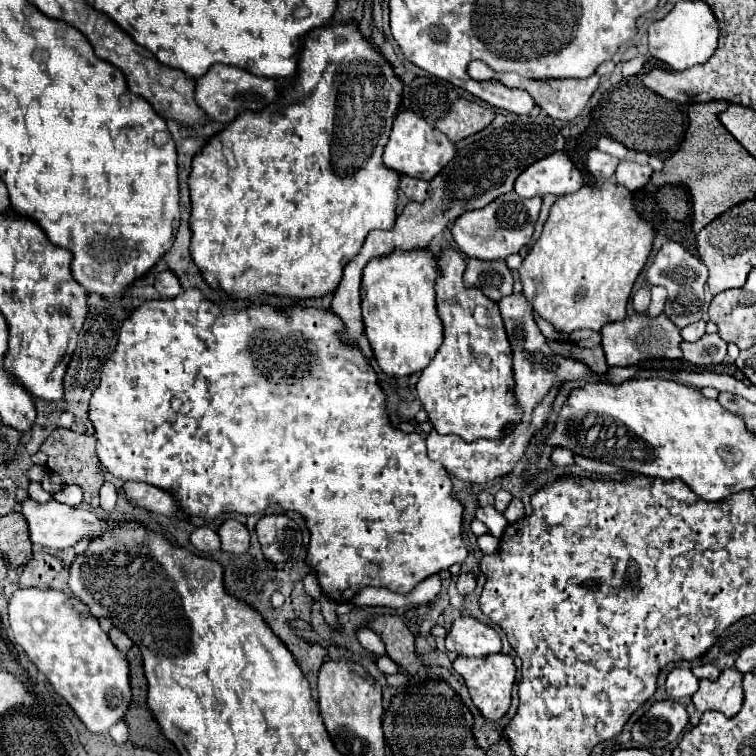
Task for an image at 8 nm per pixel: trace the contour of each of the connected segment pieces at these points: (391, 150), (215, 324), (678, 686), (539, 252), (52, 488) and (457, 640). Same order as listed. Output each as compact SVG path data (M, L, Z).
M403 111L395 117L393 129L391 129L389 141L385 145L385 153L383 153L383 163L389 169L393 169L399 175L409 175L409 177L423 175L425 181L431 181L453 157L455 157L453 143L441 131L427 125L413 111Z
M189 289L173 299L145 301L125 321L119 333L119 343L109 361L103 367L101 383L89 399L89 421L95 429L97 457L101 465L119 479L143 481L169 491L179 503L185 517L215 519L221 513L257 515L269 505L281 505L283 509L299 511L305 517L311 533L307 563L317 571L323 593L335 601L351 601L363 587L387 587L395 593L409 593L425 577L449 569L455 563L463 563L467 547L461 537L461 503L451 497L451 479L441 463L427 457L425 439L421 435L405 435L391 427L385 411L385 393L377 385L377 375L363 359L361 349L345 345L339 339L343 331L341 319L333 311L323 309L289 309L283 313L269 305L253 305L251 309L223 309L203 299L203 293Z
M687 667L671 669L667 675L667 681L665 681L667 697L673 701L687 697L687 695L693 695L697 691L697 687L699 687L699 679Z
M603 183L601 187L581 187L579 191L559 197L551 207L549 219L543 225L539 239L529 249L521 267L517 269L523 295L539 317L549 321L557 333L573 333L577 329L601 331L607 323L623 321L631 287L641 273L653 243L653 227L639 219L633 209L633 195L617 183Z
M45 475L45 479L43 479L41 485L43 485L45 491L57 493L57 491L61 491L61 487L63 487L63 479L59 479L59 475Z
M459 617L445 637L445 647L451 657L489 657L501 651L501 639L481 621Z

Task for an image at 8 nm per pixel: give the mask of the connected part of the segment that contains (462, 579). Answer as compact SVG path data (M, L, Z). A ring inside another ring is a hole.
M461 573L457 579L457 591L461 595L469 595L475 589L475 577L471 573Z

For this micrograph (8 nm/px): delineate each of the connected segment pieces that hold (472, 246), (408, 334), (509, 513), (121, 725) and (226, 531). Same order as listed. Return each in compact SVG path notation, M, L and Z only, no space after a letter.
M509 191L509 195L501 195L499 199L495 199L495 203L489 203L483 209L473 209L463 213L451 225L451 233L457 247L467 257L475 257L483 261L505 259L507 255L517 253L523 245L531 241L539 211L541 211L541 197L521 199L515 191Z
M395 251L387 259L373 259L363 269L361 281L361 313L365 323L365 335L373 349L373 355L381 367L381 371L389 377L409 377L413 373L423 371L437 349L443 343L443 327L435 309L435 289L433 283L437 279L435 257L429 251Z
M513 499L507 509L504 512L504 517L509 523L514 523L518 521L522 516L525 516L525 510L523 503L518 499Z
M125 721L115 723L115 727L109 729L109 735L111 735L117 743L125 743L125 741L129 739L129 727L127 727L127 723L125 723Z
M227 519L221 527L219 527L219 537L221 537L221 549L227 551L227 553L235 553L235 555L241 555L249 549L249 541L251 541L251 535L249 535L249 529L239 523L237 519Z

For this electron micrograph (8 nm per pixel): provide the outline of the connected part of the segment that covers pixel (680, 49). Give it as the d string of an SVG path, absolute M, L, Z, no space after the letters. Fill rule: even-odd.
M679 1L669 15L649 25L649 55L675 71L683 71L697 63L705 63L715 53L717 37L719 25L703 1Z

